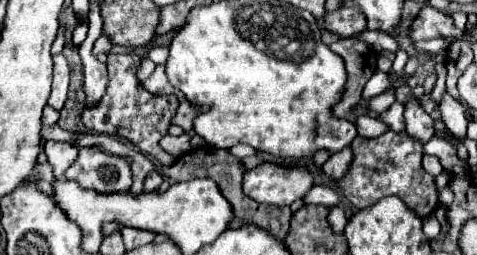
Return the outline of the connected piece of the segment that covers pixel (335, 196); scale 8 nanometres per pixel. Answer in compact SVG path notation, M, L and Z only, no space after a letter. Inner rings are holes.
M314 185L304 197L305 204L324 205L328 208L337 206L342 200L342 194L325 185Z

